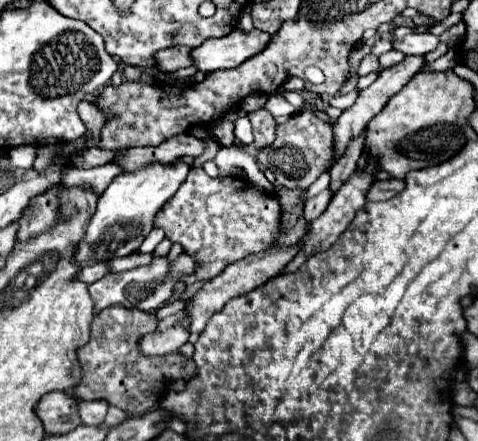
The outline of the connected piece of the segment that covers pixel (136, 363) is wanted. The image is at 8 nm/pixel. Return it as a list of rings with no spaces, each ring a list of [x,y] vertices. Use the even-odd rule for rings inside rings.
[[[110,306],[104,308],[100,314],[92,320],[92,332],[102,332],[98,336],[92,336],[92,340],[82,346],[76,354],[82,362],[82,380],[74,388],[74,398],[78,400],[106,400],[108,404],[118,406],[128,416],[142,416],[148,412],[156,402],[162,400],[164,394],[164,382],[170,384],[176,378],[188,380],[196,374],[192,358],[184,358],[180,354],[166,354],[156,358],[140,356],[136,350],[138,340],[146,332],[154,332],[158,326],[158,320],[154,314],[130,310],[124,306]],[[164,364],[166,364],[166,376],[164,376]]]

